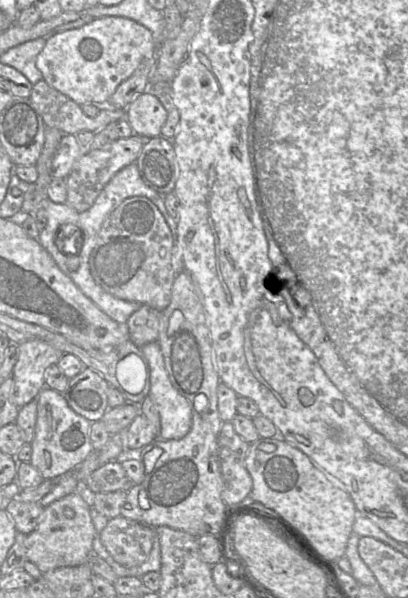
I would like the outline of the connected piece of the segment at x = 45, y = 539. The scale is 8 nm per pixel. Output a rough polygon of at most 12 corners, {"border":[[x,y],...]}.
{"border":[[73,492],[44,508],[26,536],[43,573],[87,563],[95,527]]}

